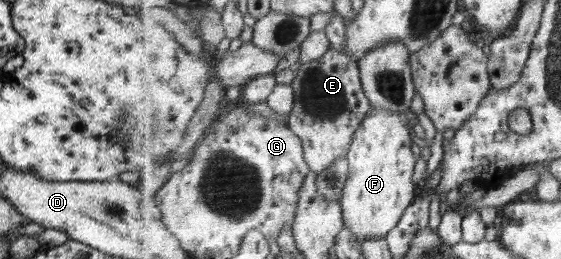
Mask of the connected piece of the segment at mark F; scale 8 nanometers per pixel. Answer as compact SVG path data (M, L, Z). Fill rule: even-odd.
M372 108L355 133L347 155L349 176L341 205L346 228L357 235L360 243L386 238L419 194L414 183L416 157L412 142L417 140L412 131L413 121L416 121L414 114L409 111Z

